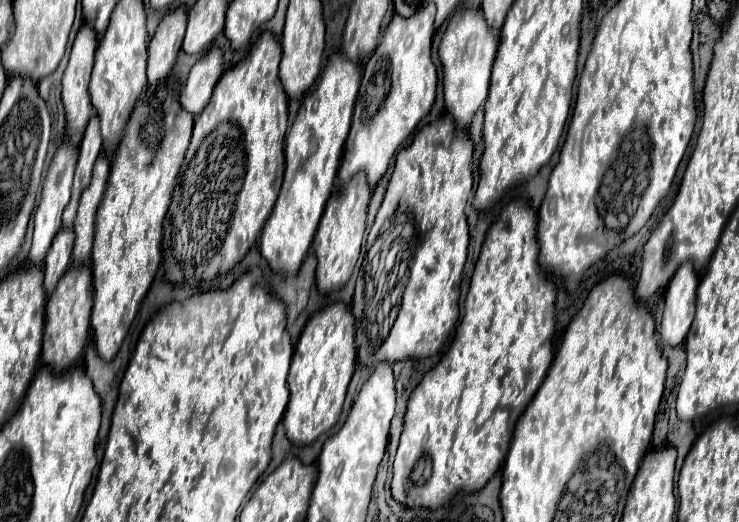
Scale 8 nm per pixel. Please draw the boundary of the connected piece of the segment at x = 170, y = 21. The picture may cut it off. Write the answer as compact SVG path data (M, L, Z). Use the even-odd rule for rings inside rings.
M186 7L166 13L148 45L148 83L164 81L176 61L186 31Z

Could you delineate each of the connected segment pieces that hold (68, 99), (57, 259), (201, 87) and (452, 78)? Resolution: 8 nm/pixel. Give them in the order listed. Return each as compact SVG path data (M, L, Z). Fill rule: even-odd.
M84 23L74 39L72 51L70 51L70 61L62 79L62 103L66 109L66 121L68 121L68 137L74 145L78 145L78 141L82 139L82 133L88 125L88 117L90 117L90 93L88 93L88 81L90 81L90 73L92 73L92 61L94 61L94 53L98 47L98 35L96 31Z
M62 227L54 237L48 249L48 255L44 259L44 289L48 295L54 291L58 279L70 265L72 245L74 245L74 231L68 227Z
M212 47L190 71L180 95L180 103L192 115L198 115L210 101L212 89L224 73L224 55L220 47Z
M460 9L452 15L440 41L440 61L444 67L444 105L448 113L454 115L460 129L466 129L470 125L476 109L488 97L488 83L496 49L498 37L486 25L480 9Z

